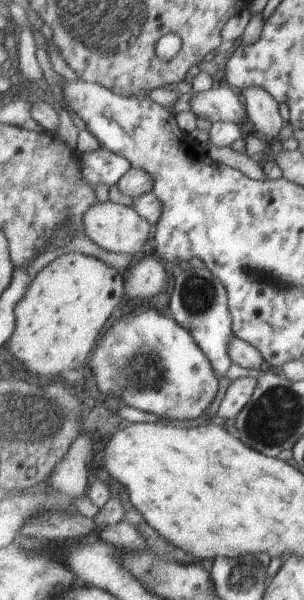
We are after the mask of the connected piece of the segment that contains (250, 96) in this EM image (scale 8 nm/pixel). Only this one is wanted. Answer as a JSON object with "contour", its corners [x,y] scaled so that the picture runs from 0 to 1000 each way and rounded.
{"contour":[[[826,142],[783,152],[803,165],[822,202],[855,218],[855,228],[905,245],[905,233],[941,207],[921,192],[918,168],[862,143]]]}

